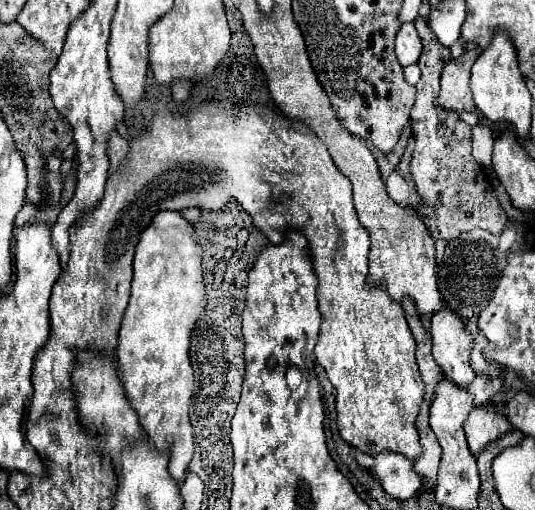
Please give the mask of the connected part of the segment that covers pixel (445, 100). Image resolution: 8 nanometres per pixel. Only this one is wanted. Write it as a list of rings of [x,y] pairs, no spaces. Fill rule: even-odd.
[[[469,50],[461,58],[451,60],[445,64],[441,74],[441,92],[439,92],[439,106],[443,110],[455,110],[455,112],[471,112],[475,108],[471,98],[469,78],[471,78],[471,66],[477,60],[479,50]]]

